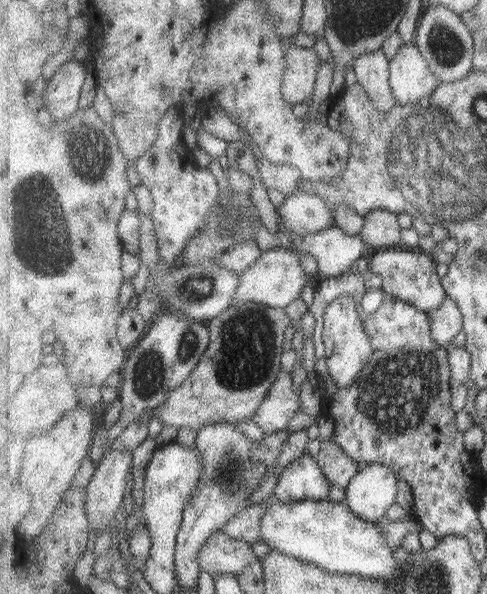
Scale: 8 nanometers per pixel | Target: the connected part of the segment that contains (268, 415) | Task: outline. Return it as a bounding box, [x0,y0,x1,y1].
[252,370,302,435]

